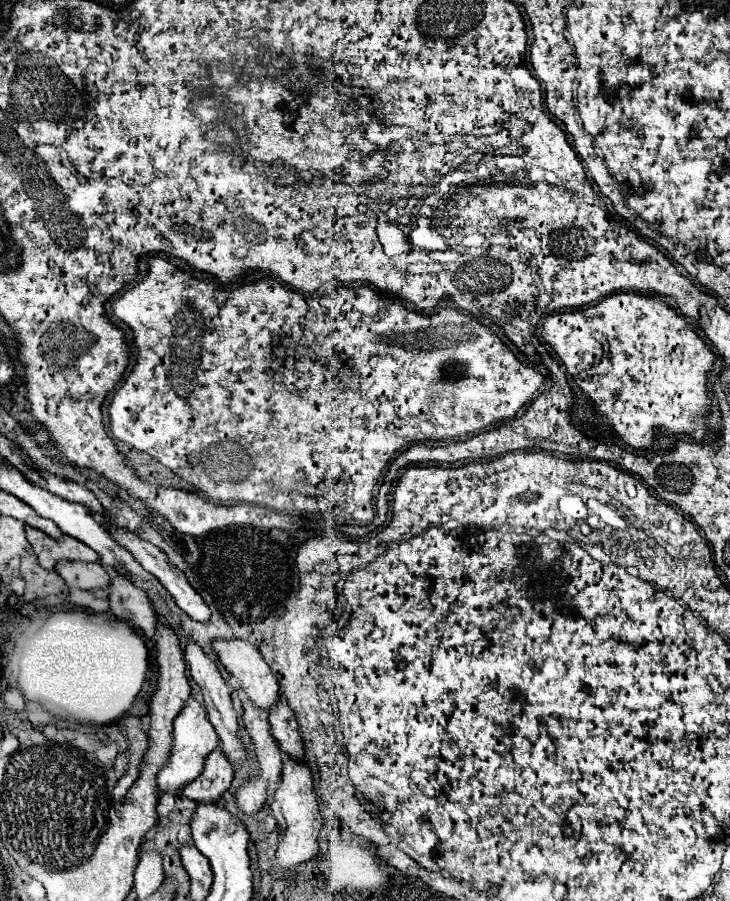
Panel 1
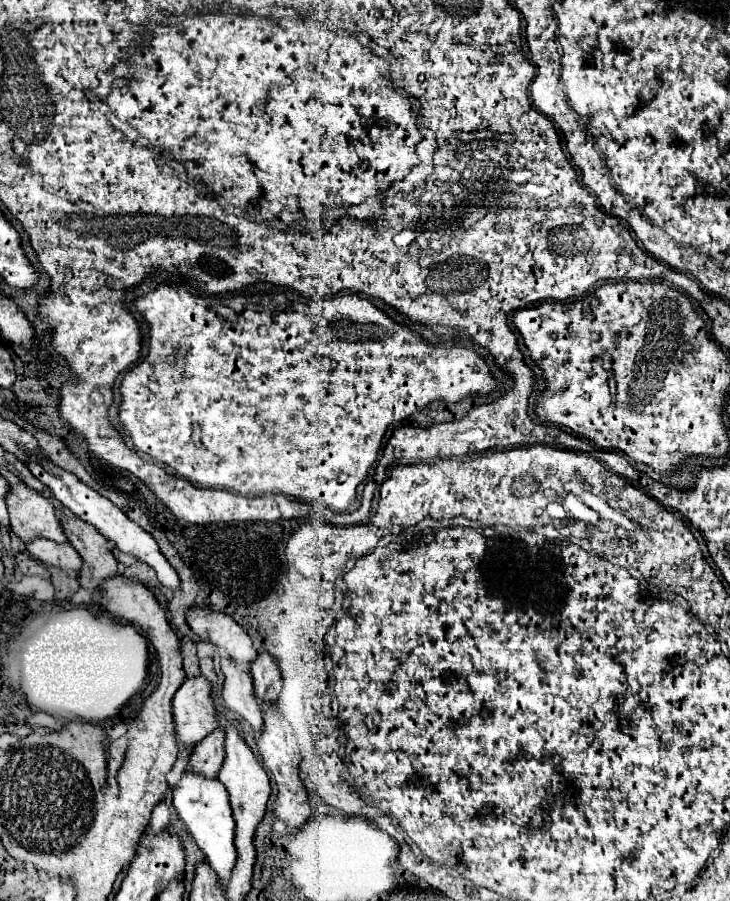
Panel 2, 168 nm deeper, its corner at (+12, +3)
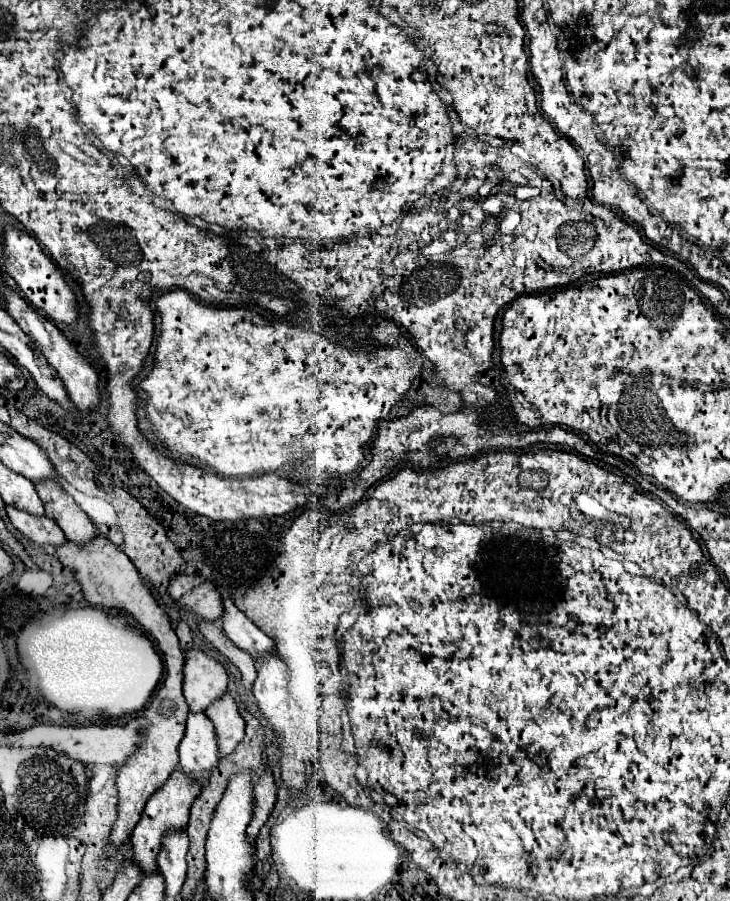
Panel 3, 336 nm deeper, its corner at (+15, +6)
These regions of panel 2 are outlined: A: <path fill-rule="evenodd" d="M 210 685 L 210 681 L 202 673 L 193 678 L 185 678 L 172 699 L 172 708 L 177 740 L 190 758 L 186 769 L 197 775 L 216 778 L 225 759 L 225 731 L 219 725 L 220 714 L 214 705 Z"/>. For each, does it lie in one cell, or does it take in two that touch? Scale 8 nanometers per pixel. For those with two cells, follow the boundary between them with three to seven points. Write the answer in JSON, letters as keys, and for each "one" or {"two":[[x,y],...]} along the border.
{"A":{"two":[[219,725],[210,731],[189,754]]}}

